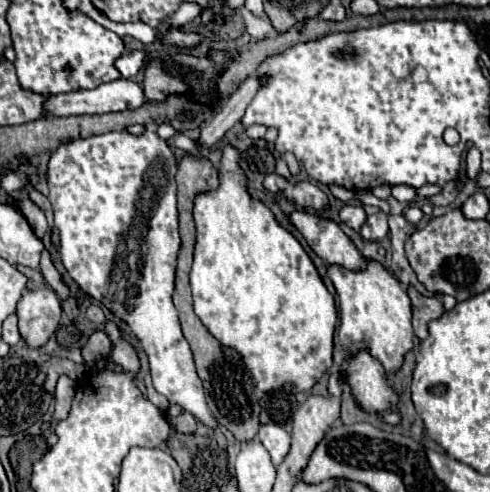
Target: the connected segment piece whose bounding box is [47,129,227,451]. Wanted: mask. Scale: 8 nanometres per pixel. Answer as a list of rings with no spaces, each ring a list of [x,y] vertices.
[[[149,129],[139,137],[133,137],[127,131],[113,131],[101,137],[75,139],[59,145],[49,157],[49,201],[53,207],[55,227],[59,229],[61,237],[61,261],[71,279],[75,279],[87,295],[103,303],[115,317],[131,327],[149,357],[155,389],[165,395],[169,403],[181,405],[197,421],[209,427],[217,445],[227,451],[227,439],[205,403],[205,389],[201,385],[201,379],[197,377],[189,343],[181,333],[177,309],[171,301],[177,253],[181,245],[177,227],[175,171],[177,161],[169,145],[155,131]]]

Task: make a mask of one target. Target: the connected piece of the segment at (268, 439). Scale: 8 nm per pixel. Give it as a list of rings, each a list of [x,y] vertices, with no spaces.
[[[269,423],[269,425],[259,427],[259,439],[265,445],[265,449],[269,451],[271,459],[273,459],[273,465],[279,467],[281,461],[285,459],[285,455],[289,453],[291,435],[281,425]]]

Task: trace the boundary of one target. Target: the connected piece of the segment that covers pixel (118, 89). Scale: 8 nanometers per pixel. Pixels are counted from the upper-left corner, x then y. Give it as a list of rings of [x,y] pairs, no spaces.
[[[117,79],[105,85],[99,85],[91,91],[59,93],[45,99],[43,109],[49,117],[67,117],[67,115],[93,115],[93,113],[111,113],[137,109],[145,103],[141,85],[131,79]]]

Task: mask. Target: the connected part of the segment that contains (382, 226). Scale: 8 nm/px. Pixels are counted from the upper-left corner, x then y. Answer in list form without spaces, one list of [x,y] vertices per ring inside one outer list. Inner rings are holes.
[[[379,211],[377,215],[369,215],[359,233],[361,233],[361,237],[365,241],[381,241],[381,239],[385,239],[385,235],[389,233],[387,213],[385,211]]]

